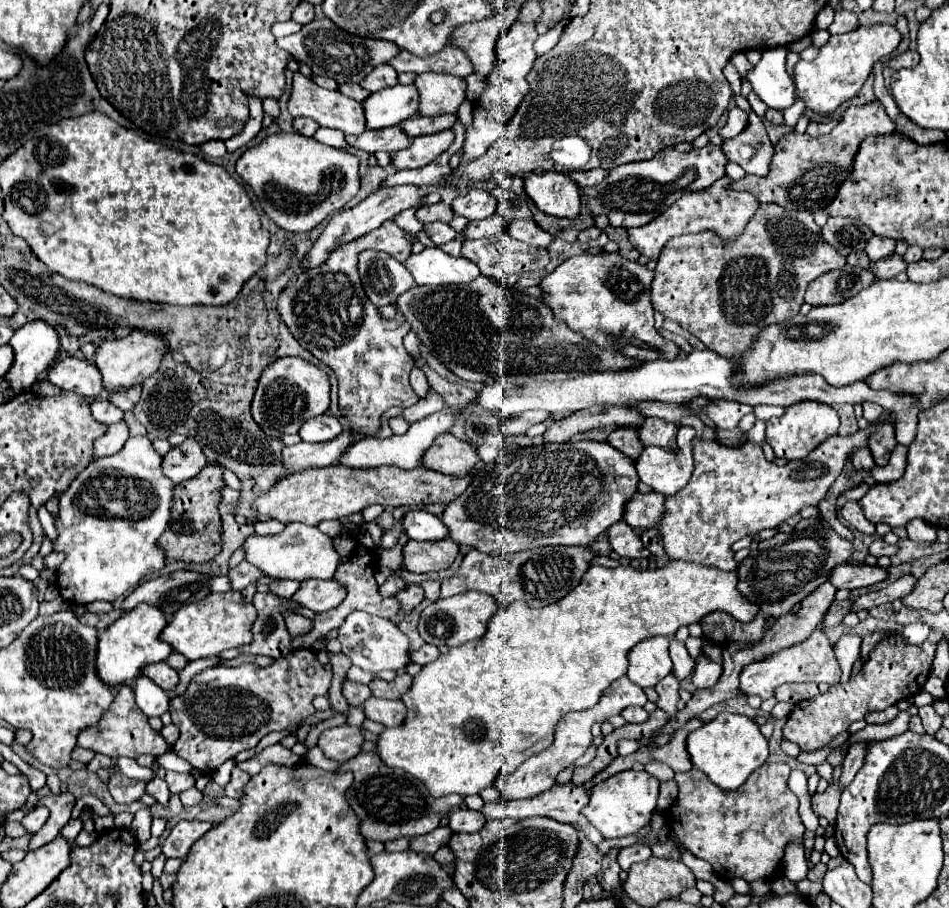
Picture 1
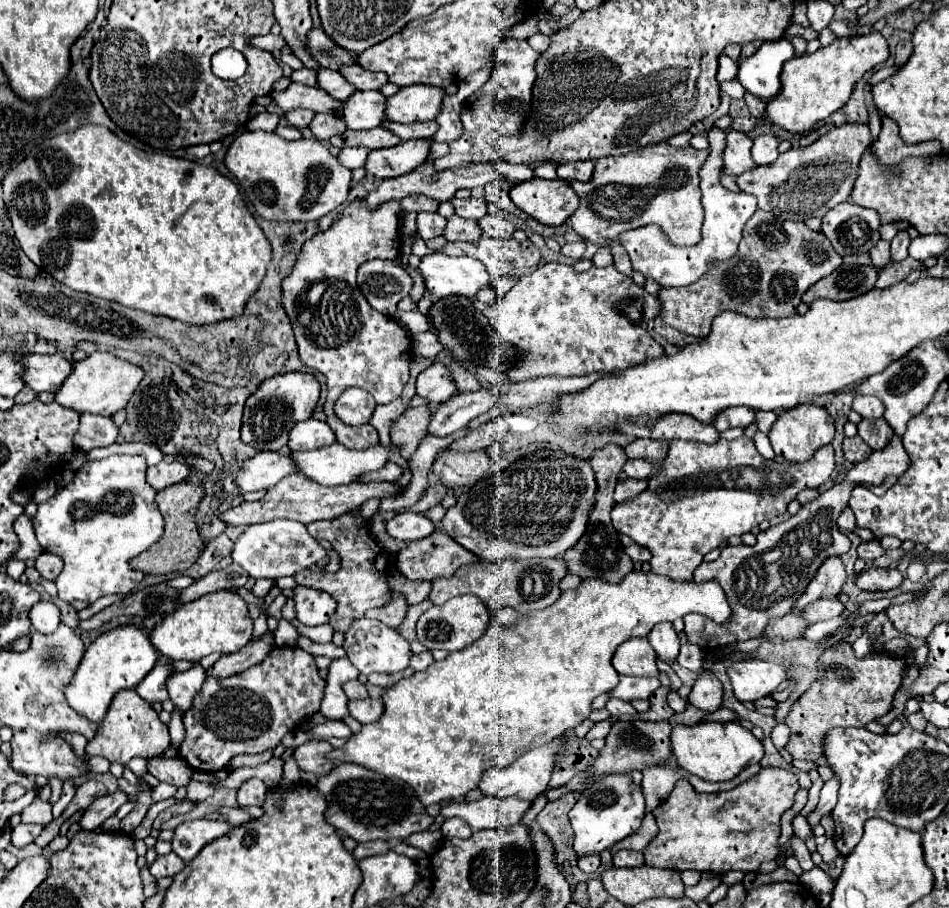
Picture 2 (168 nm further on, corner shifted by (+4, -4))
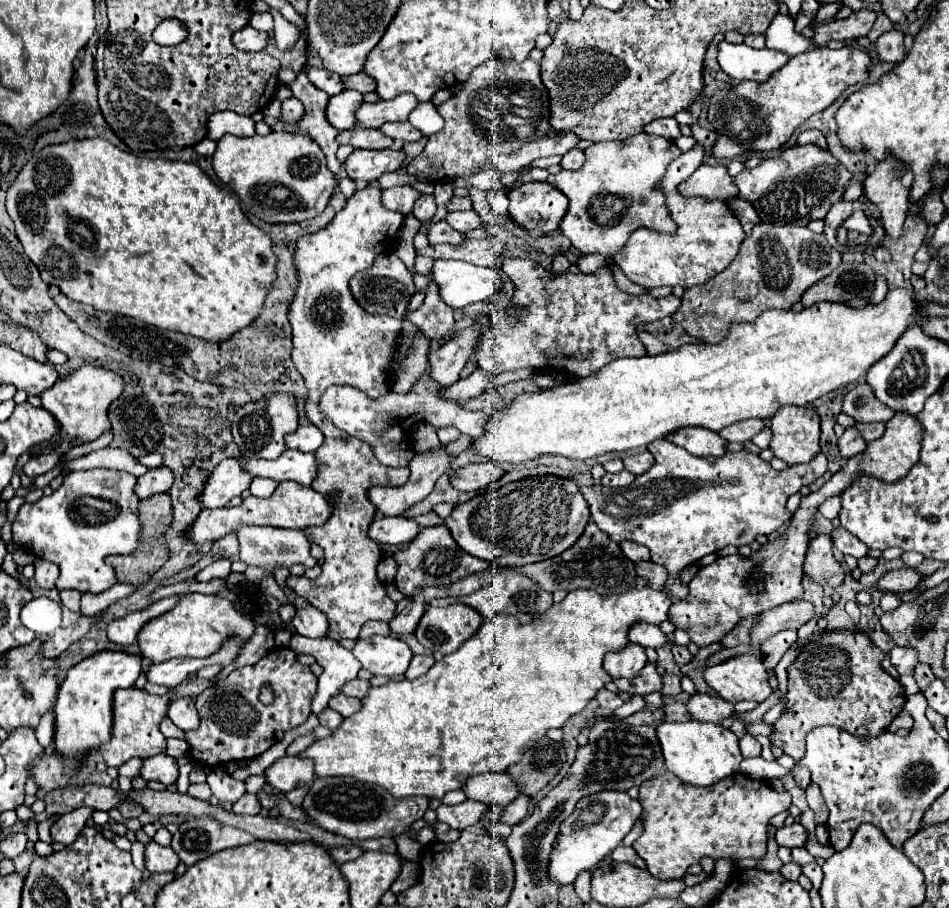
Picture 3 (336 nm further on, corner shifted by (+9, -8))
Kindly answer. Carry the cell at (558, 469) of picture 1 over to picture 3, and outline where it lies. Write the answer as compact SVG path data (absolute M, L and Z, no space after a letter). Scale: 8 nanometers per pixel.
M540 475L478 493L470 501L456 505L452 515L444 519L444 525L472 557L500 567L522 567L556 557L572 547L588 521L590 509L576 479Z

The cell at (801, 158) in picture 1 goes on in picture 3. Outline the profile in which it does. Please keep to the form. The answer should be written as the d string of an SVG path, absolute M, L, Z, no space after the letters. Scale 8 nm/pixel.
M796 145L782 151L778 157L764 159L754 169L744 169L734 177L740 197L752 203L758 217L772 225L808 225L814 219L824 219L830 205L840 201L852 173L828 151L818 145Z

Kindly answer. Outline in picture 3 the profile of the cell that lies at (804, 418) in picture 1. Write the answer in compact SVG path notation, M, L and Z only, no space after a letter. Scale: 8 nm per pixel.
M782 407L770 429L770 449L788 465L808 463L820 453L820 415L812 407Z

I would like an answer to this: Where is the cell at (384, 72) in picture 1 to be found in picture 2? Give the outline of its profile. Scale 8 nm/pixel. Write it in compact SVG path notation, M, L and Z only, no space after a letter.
M353 63L349 67L341 67L339 71L349 83L353 83L357 89L367 91L367 89L381 89L387 83L387 75L385 73L373 73L363 69L359 63Z

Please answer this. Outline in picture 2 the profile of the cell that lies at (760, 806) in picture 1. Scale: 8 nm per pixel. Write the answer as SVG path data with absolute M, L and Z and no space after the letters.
M761 769L749 781L737 785L731 791L719 791L719 793L699 793L691 787L687 779L679 779L675 783L675 789L669 793L669 797L653 811L659 825L659 833L643 849L645 861L647 865L673 869L679 873L685 869L711 871L717 875L723 875L731 869L753 873L759 869L761 863L775 859L777 839L781 833L779 819L787 809L793 807L797 791L799 791L799 783L795 773L785 769Z

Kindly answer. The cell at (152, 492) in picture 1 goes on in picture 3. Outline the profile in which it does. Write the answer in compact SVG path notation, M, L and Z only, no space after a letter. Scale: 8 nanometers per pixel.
M92 469L72 471L64 477L60 489L36 503L24 503L12 523L14 543L30 549L36 557L60 567L56 591L76 589L80 593L104 593L118 583L116 573L106 565L108 555L126 555L140 545L142 523L138 519L138 497L134 493L136 477L126 471Z

